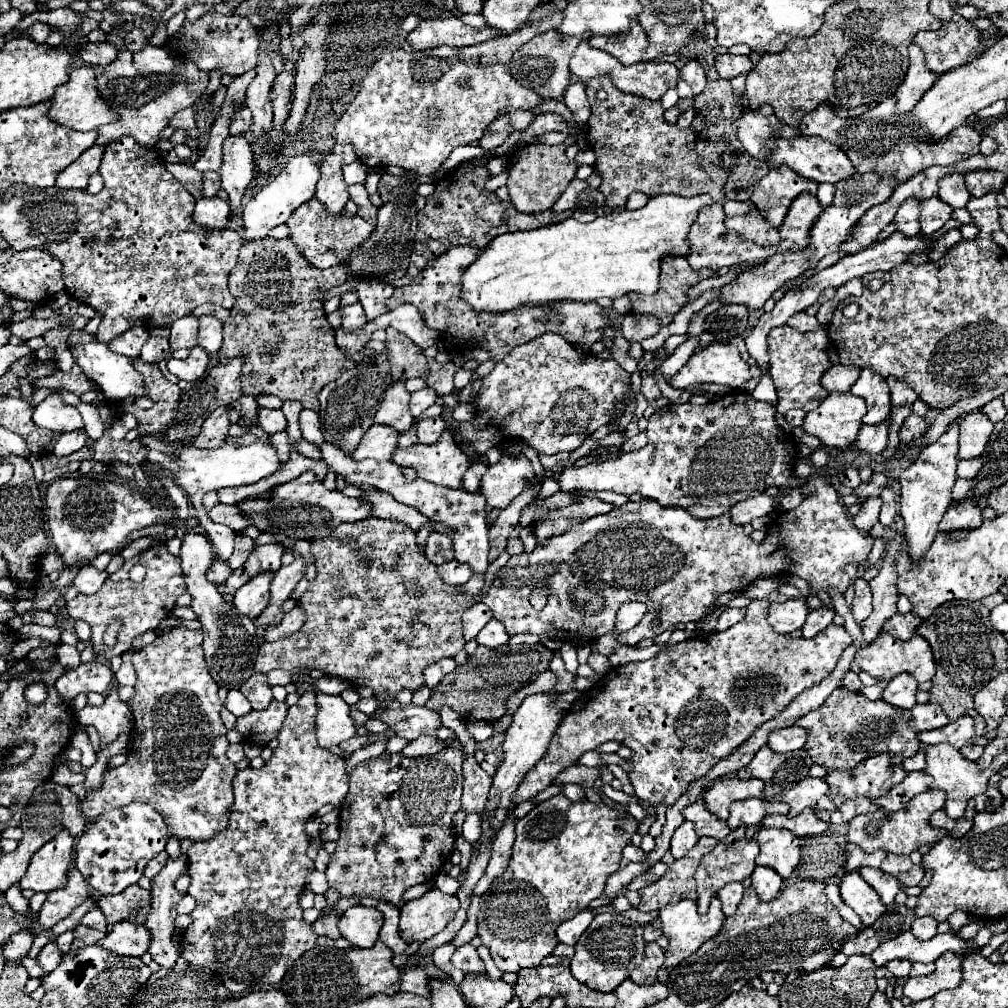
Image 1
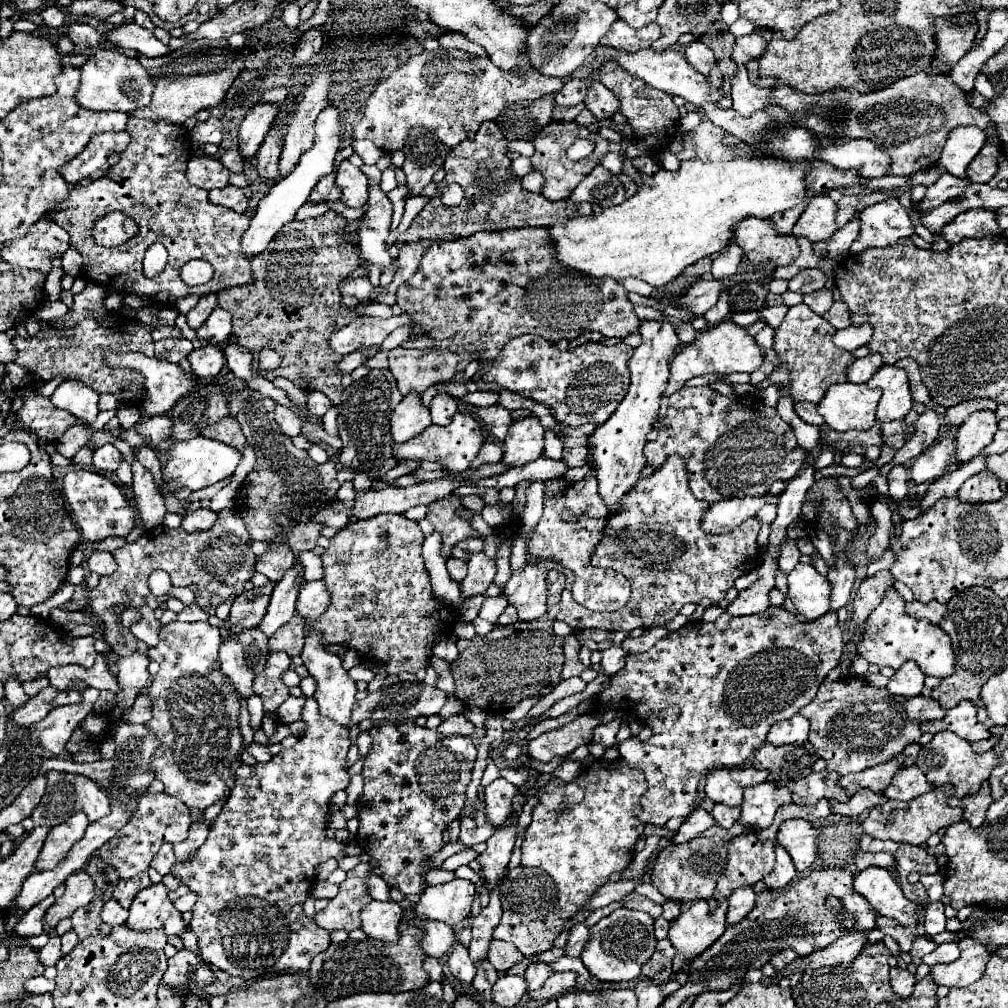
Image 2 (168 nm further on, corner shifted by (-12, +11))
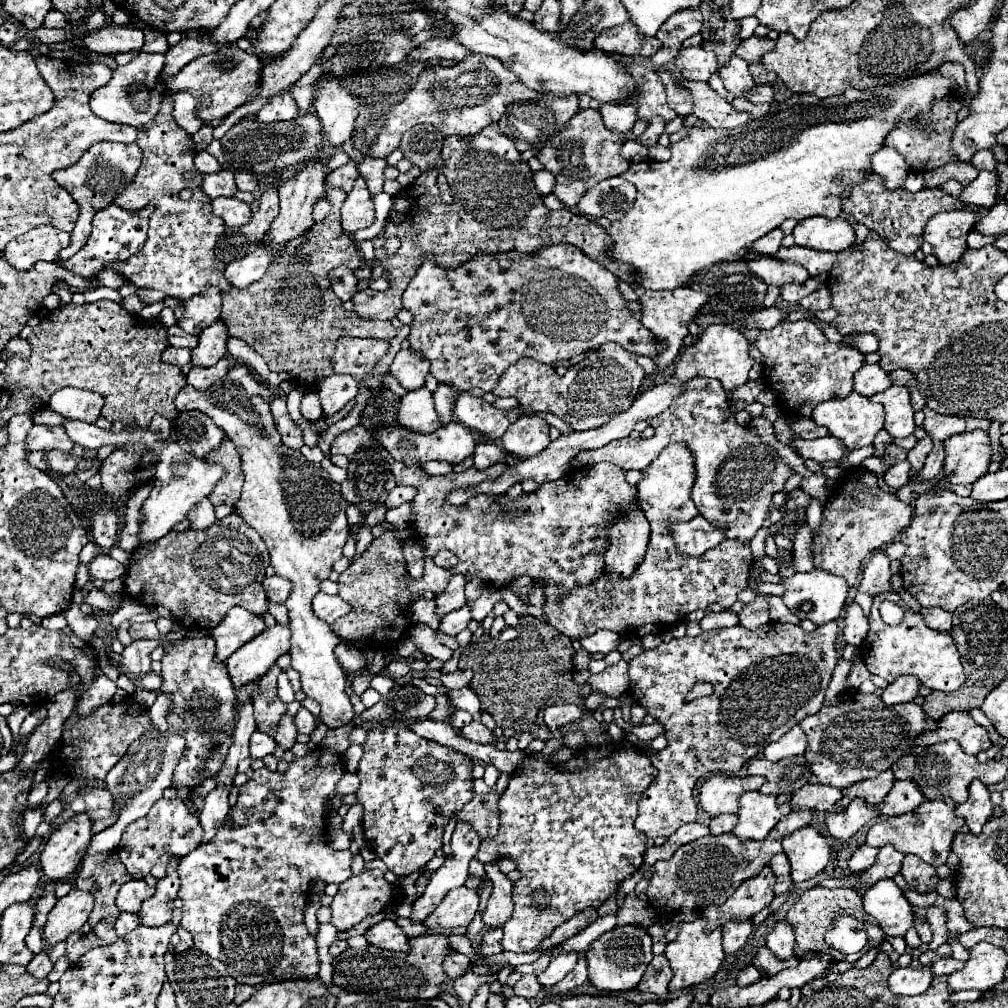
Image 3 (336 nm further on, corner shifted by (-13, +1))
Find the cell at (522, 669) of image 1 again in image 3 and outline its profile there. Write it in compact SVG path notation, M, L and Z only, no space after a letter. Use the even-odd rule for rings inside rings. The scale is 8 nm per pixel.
M520 616L516 628L504 628L498 638L464 648L458 668L470 668L474 672L470 686L482 702L482 710L492 714L498 728L514 728L518 732L530 732L534 738L548 740L550 730L542 722L546 706L584 706L584 698L580 694L582 684L576 684L572 678L572 656L574 648L568 636L534 616Z

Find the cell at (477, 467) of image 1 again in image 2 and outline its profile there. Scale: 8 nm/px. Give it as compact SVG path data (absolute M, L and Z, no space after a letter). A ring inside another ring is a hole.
M485 442L483 448L479 450L477 458L471 462L471 468L479 468L479 466L483 466L483 464L495 464L495 462L499 462L501 456L503 456L503 448L501 448L501 444Z

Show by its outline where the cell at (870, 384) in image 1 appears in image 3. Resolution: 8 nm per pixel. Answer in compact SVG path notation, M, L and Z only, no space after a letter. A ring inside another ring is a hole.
M890 386L888 390L870 396L872 402L880 402L886 410L886 424L884 430L890 432L894 438L912 436L916 430L914 424L914 410L910 406L910 392L908 388Z

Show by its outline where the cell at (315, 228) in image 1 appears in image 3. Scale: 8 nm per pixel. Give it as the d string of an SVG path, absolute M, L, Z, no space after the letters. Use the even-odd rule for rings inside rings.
M350 160L346 166L340 166L336 168L334 172L330 172L326 176L326 184L332 184L332 186L344 186L344 190L348 192L352 186L354 186L354 180L358 178L358 166L354 160Z

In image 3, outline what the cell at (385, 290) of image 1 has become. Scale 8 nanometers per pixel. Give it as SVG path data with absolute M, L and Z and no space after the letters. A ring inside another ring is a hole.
M364 156L364 160L358 164L360 176L366 180L366 186L370 190L370 194L378 194L382 192L382 184L384 184L384 168L386 168L386 160L380 158L372 158L372 156Z

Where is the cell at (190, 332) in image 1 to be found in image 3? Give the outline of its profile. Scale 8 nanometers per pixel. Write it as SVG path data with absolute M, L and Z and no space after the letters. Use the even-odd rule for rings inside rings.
M204 288L184 302L184 316L178 326L188 334L200 334L206 326L220 320L220 288Z

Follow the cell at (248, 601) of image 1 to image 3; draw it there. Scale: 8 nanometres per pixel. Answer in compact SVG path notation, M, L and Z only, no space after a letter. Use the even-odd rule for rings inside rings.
M232 608L226 618L212 630L216 640L216 660L224 662L240 646L264 632L264 620L244 608Z

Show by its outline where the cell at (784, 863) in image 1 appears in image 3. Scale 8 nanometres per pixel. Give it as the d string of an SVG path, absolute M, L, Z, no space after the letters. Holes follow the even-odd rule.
M804 826L782 840L784 852L792 866L792 882L804 882L822 872L830 860L826 838L812 826Z

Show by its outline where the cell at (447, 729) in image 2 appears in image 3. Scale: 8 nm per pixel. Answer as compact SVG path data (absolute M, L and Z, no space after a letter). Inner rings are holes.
M474 720L472 724L468 724L468 726L464 726L462 728L462 734L468 738L468 740L472 740L472 742L480 742L480 744L492 744L494 742L494 734L492 734L492 730L488 730L480 720Z

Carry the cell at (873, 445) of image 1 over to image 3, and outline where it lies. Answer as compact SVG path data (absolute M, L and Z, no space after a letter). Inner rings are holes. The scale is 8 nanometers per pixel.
M824 436L824 438L816 438L816 440L792 440L792 448L796 450L796 454L800 458L810 458L816 460L820 464L828 462L828 460L840 460L844 454L848 454L848 450L840 444L840 440L834 440L832 436Z

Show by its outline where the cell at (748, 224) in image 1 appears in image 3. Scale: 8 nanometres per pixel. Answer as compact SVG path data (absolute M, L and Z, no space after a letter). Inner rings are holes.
M752 258L748 260L750 272L758 278L762 278L766 284L774 284L774 286L784 286L784 284L800 284L808 278L808 272L804 268L800 268L794 262L780 262L776 258Z

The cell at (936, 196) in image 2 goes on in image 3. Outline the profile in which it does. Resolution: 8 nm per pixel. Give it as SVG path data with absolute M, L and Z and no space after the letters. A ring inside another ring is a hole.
M982 170L978 178L964 188L962 196L958 198L964 204L974 204L974 206L994 206L996 204L996 192L1000 184L1000 174L996 170Z

